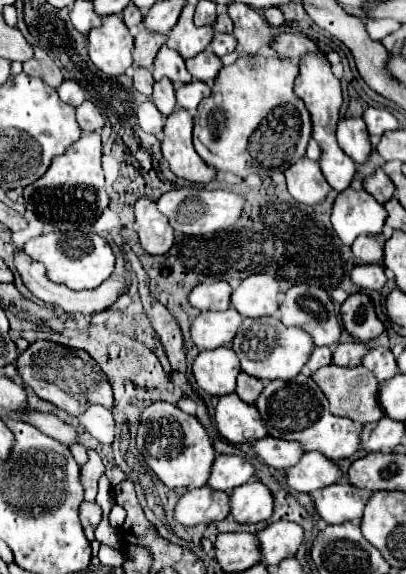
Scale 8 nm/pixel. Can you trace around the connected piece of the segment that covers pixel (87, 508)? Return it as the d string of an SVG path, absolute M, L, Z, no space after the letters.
M84 501L80 505L80 521L82 521L82 527L84 527L84 533L90 541L94 541L94 531L98 527L102 519L102 509L96 501Z

